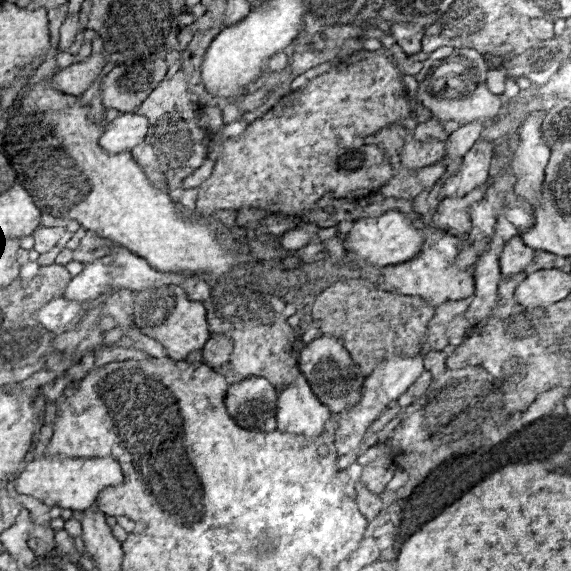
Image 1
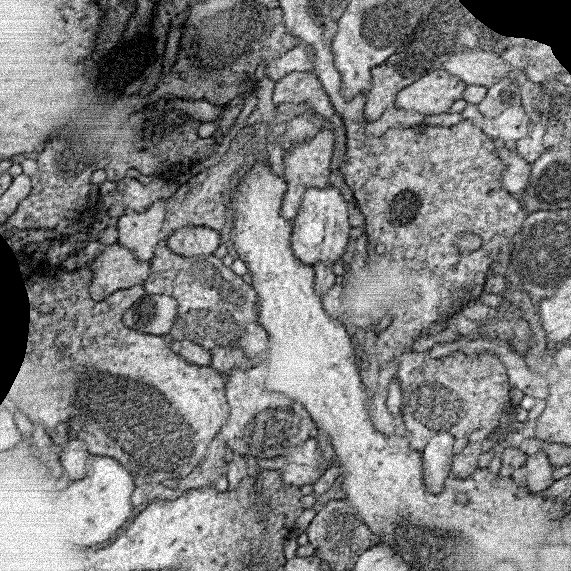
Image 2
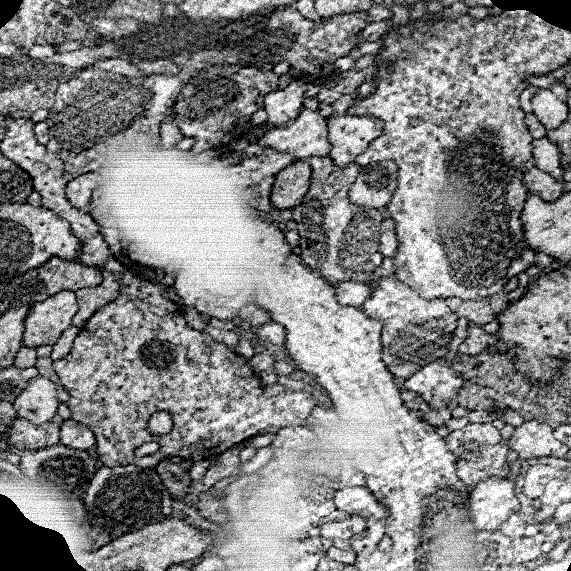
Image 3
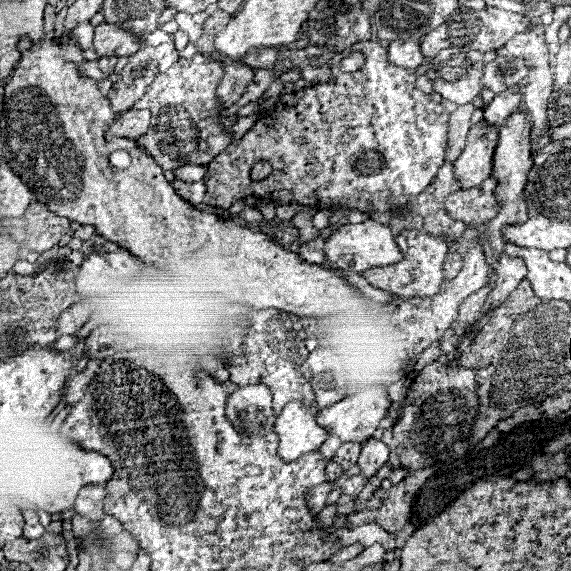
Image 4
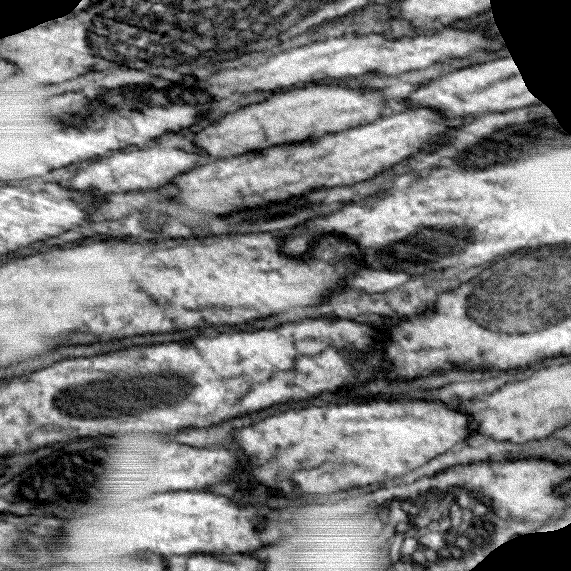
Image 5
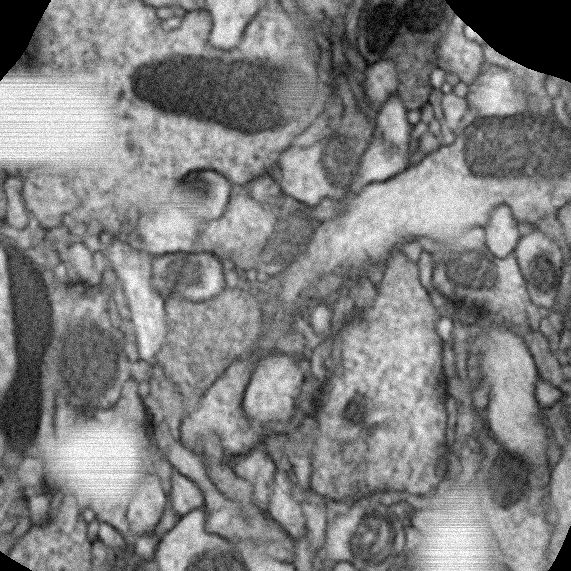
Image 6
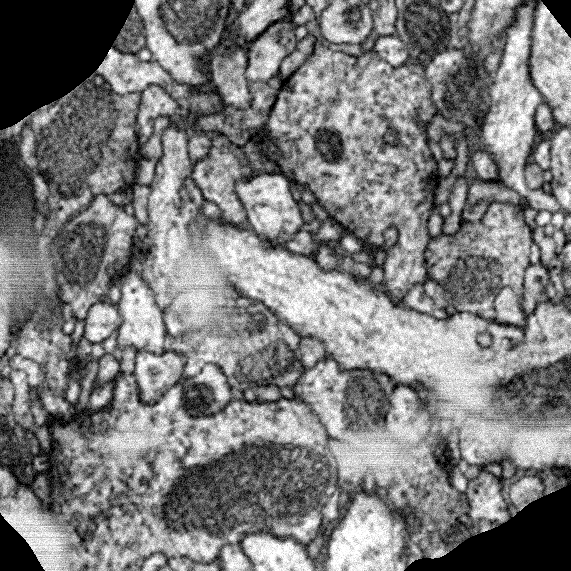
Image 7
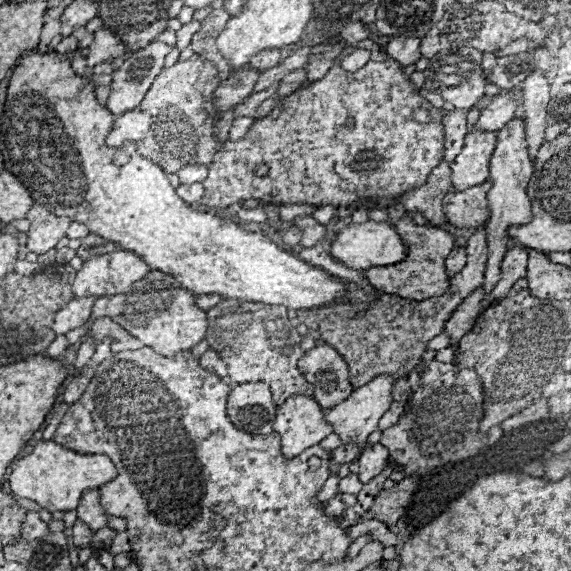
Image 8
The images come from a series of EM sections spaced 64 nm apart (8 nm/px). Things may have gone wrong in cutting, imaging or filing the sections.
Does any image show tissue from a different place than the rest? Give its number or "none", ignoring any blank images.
5

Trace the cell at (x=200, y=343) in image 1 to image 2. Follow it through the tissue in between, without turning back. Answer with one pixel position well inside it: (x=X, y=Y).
(x=262, y=423)

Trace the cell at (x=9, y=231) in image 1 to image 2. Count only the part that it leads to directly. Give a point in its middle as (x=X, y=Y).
(x=380, y=569)

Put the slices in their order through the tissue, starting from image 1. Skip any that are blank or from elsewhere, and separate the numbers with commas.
1, 6, 8, 4, 7, 3, 2

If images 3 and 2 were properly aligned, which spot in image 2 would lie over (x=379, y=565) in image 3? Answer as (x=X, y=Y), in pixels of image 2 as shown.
(x=483, y=503)

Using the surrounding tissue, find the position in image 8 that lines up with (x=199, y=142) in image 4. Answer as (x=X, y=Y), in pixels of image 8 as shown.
(x=199, y=142)

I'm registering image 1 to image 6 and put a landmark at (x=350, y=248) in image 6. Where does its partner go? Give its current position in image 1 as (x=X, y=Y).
(x=219, y=251)

